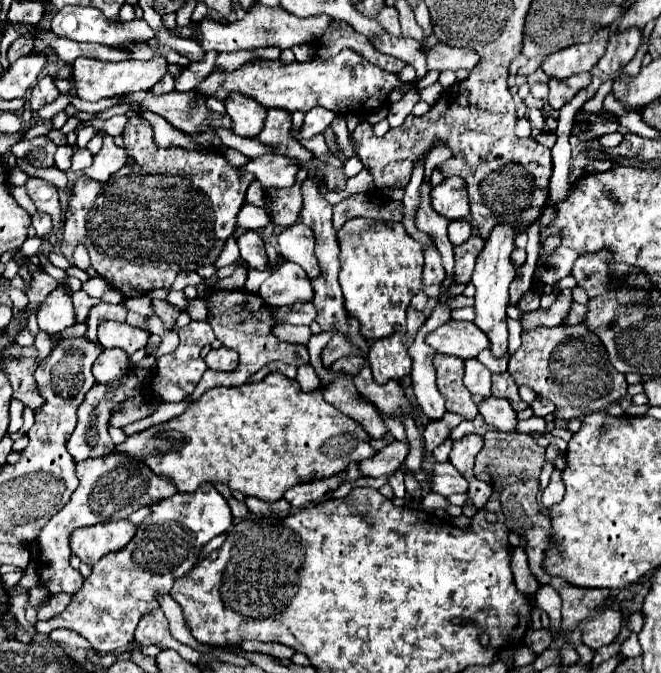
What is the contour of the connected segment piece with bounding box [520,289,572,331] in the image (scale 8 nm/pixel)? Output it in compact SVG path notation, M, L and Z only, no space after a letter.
M562 289L560 297L550 305L550 309L536 309L532 313L524 313L520 315L520 323L522 323L522 331L528 329L538 329L538 327L556 327L562 323L564 315L568 313L572 303L572 291L570 289Z

